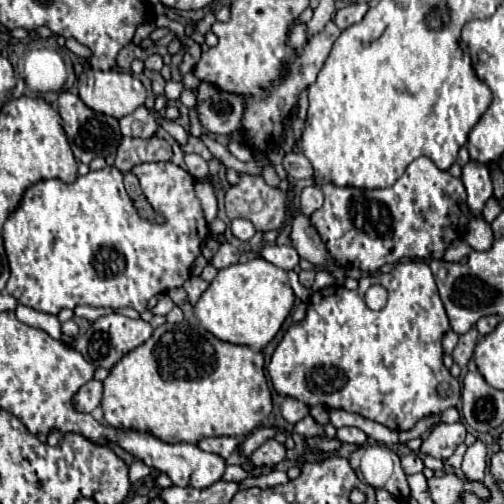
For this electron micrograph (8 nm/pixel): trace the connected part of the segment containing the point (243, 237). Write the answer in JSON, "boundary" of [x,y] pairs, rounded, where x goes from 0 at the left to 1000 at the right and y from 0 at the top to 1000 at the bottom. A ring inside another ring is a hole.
{"boundary":[[[464,435],[456,454],[460,454],[464,470],[472,470],[476,478],[492,478],[492,474],[500,474],[504,462],[508,462],[508,454],[504,454],[504,446],[500,446],[496,435]]]}

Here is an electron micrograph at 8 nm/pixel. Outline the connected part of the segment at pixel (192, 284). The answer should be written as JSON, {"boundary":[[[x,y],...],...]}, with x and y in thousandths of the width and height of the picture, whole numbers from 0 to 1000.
{"boundary":[[[377,550],[365,562],[365,573],[369,573],[373,593],[377,593],[377,605],[385,605],[397,593],[397,585],[409,577],[409,569],[413,569],[413,558],[405,558],[401,550]]]}

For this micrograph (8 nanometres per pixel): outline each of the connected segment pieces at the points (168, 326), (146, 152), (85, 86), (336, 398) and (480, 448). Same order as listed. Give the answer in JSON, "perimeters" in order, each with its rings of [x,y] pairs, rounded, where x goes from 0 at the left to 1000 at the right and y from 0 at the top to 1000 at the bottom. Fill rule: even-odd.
{"perimeters":[[[[373,637],[361,641],[325,641],[321,649],[306,653],[302,669],[282,681],[282,688],[270,688],[266,696],[250,700],[222,732],[218,744],[206,752],[206,788],[202,788],[202,804],[206,812],[206,835],[222,847],[246,847],[246,851],[274,851],[274,855],[294,855],[306,867],[329,875],[329,879],[393,879],[405,867],[429,867],[429,863],[452,863],[452,867],[468,867],[468,871],[484,871],[488,863],[496,863],[508,847],[516,847],[524,839],[524,831],[540,819],[540,780],[524,744],[524,704],[516,696],[500,696],[496,688],[484,685],[464,685],[464,681],[448,681],[429,673],[421,661],[413,661],[401,649],[385,649]]],[[[310,268],[298,276],[246,272],[234,292],[226,331],[242,339],[254,387],[274,387],[278,383],[274,351],[262,343],[262,335],[282,323],[310,323],[310,319],[337,319],[337,315],[341,315],[341,292]]],[[[175,137],[159,145],[151,173],[171,212],[230,236],[286,208],[290,196],[286,169],[258,145],[234,137],[214,141]]],[[[790,522],[778,542],[754,550],[714,554],[710,573],[694,577],[679,565],[659,565],[615,585],[611,617],[599,641],[579,645],[560,681],[548,688],[532,740],[540,764],[556,784],[575,784],[603,804],[647,804],[651,812],[683,812],[710,819],[734,835],[758,839],[778,855],[810,855],[833,831],[877,819],[889,808],[905,808],[913,792],[913,760],[893,744],[877,720],[877,669],[893,653],[885,613],[869,585],[861,546],[841,522]],[[754,562],[770,577],[770,601],[754,617],[730,613],[722,581],[734,565]],[[869,760],[893,760],[901,780],[889,792],[873,792],[865,780]]],[[[944,875],[937,887],[929,887],[929,895],[921,903],[917,935],[929,950],[956,954],[964,927],[968,927],[968,887],[956,875]]]]}

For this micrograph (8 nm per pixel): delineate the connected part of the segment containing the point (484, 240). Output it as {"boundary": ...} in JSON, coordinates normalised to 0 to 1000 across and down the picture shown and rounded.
{"boundary":[[[940,431],[940,435],[933,438],[933,446],[929,446],[925,478],[929,478],[933,490],[944,494],[944,498],[964,498],[964,494],[972,494],[976,478],[980,478],[972,442],[964,442],[960,431]]]}

